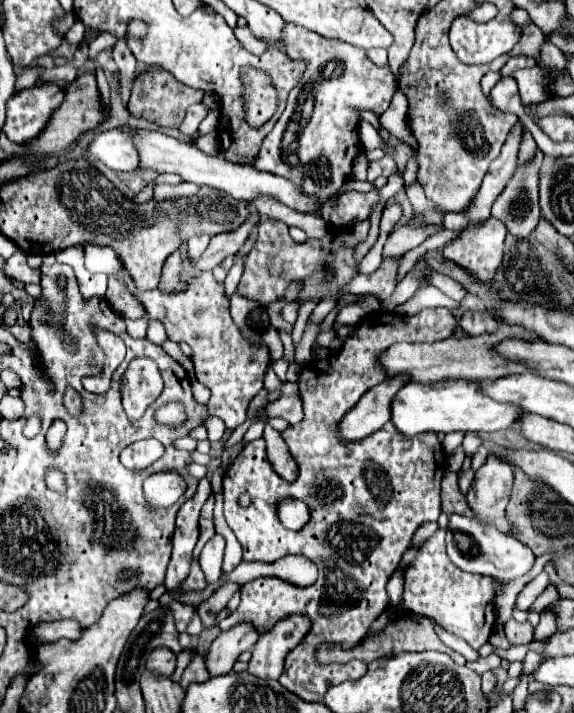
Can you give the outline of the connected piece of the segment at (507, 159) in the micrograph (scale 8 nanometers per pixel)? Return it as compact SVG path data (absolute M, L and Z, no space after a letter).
M518 121L508 133L508 139L502 147L500 157L490 163L490 169L482 181L482 187L474 203L466 211L466 217L470 221L490 217L490 207L494 199L502 193L502 187L506 187L506 183L510 181L510 175L514 175L514 171L518 169L518 151L520 151L522 137L524 137L524 125Z

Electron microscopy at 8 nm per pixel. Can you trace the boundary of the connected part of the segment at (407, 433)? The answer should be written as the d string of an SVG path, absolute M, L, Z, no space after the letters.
M454 381L454 383L436 383L436 385L420 385L408 383L404 385L392 403L392 423L404 437L414 437L420 433L454 433L454 431L498 431L510 427L522 409L508 403L498 403L478 391L478 383Z

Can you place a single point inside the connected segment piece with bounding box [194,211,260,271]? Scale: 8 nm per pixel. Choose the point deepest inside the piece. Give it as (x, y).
(225, 244)

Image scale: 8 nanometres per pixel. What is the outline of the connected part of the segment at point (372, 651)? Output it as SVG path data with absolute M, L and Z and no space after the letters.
M406 611L406 613L400 613L396 619L392 619L378 635L366 635L352 649L342 649L342 647L334 647L334 645L322 643L320 645L320 663L324 663L324 665L328 665L328 663L348 663L350 659L360 659L364 663L370 663L370 661L374 661L374 659L378 659L382 655L390 655L390 653L398 653L398 651L444 651L444 653L448 653L460 665L464 665L467 662L460 653L452 651L450 647L446 647L438 639L438 635L434 631L434 623L432 623L430 617Z

